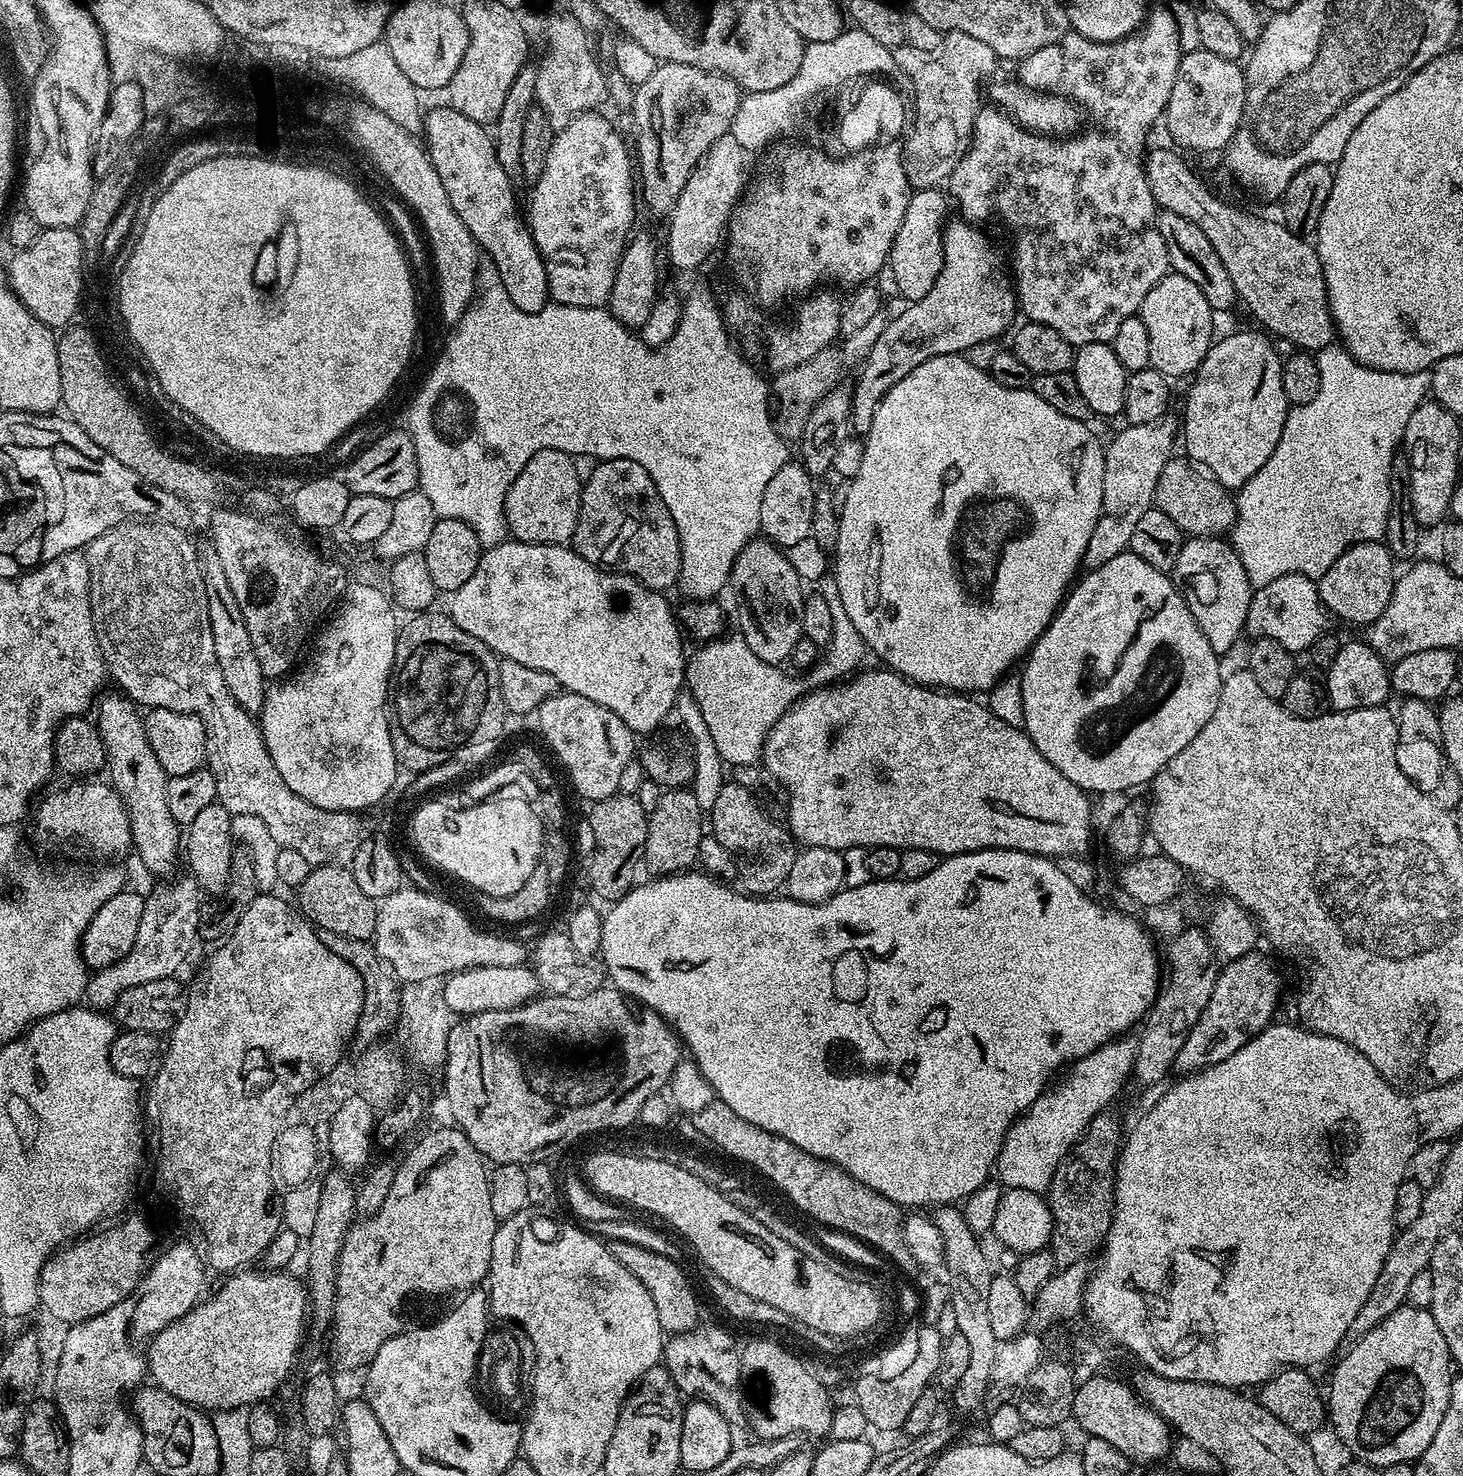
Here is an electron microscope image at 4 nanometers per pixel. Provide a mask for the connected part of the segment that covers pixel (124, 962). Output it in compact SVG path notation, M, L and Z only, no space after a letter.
M184 874L181 880L175 880L157 883L160 885L144 896L142 922L138 922L138 938L134 938L130 954L126 954L126 958L122 958L117 964L91 973L86 1000L93 1009L111 1010L126 990L142 986L146 982L158 982L158 978L175 977L176 971L187 962L192 947L198 944L202 893L191 875Z

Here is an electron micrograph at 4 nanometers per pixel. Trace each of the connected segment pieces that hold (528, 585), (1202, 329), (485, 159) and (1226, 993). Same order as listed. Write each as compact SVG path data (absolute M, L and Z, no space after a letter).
M507 539L503 544L495 544L481 555L478 570L470 574L470 579L458 590L451 593L452 609L450 615L455 624L462 626L466 634L474 634L478 642L482 642L497 657L514 662L522 662L522 666L530 666L534 670L546 670L546 674L554 674L557 685L563 691L573 692L582 698L590 698L590 702L598 702L598 706L606 706L610 714L618 714L622 722L634 734L652 732L664 719L673 715L676 700L683 691L686 682L686 651L682 644L684 639L677 613L668 605L669 597L663 592L650 590L646 585L639 584L632 576L625 576L623 572L613 572L601 568L598 564L586 562L571 547L563 544L524 544L521 540Z
M1169 271L1158 282L1158 286L1154 286L1154 290L1142 298L1138 314L1142 322L1146 322L1146 334L1150 337L1151 367L1169 378L1191 377L1214 343L1214 313L1210 302L1206 302L1206 297L1202 295L1202 290L1198 290L1190 278Z
M451 106L436 108L432 113L424 116L423 143L428 149L428 156L434 162L434 170L438 170L438 178L442 178L442 186L446 186L446 194L450 194L450 202L462 222L466 222L466 230L476 240L483 251L488 251L491 267L500 275L506 294L510 294L510 302L518 306L518 310L537 312L549 303L548 279L546 268L540 257L538 246L532 237L532 230L528 227L522 208L516 205L516 196L512 193L514 182L509 179L506 170L496 157L496 146L489 129L485 125L466 118L466 114L458 114Z
M1261 950L1247 952L1242 958L1227 961L1217 971L1210 1002L1202 1010L1202 1018L1194 1022L1182 1050L1178 1050L1175 1071L1180 1074L1199 1072L1212 1064L1230 1058L1234 1050L1242 1050L1263 1028L1277 1019L1276 1007L1280 1004L1280 972L1276 964Z

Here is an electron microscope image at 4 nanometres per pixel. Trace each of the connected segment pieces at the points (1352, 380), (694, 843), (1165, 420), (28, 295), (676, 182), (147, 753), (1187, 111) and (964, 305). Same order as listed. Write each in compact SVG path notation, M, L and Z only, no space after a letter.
M1329 346L1321 348L1319 352L1315 353L1320 379L1318 394L1314 394L1314 398L1310 398L1310 402L1289 407L1286 426L1282 426L1282 438L1278 438L1278 446L1274 446L1274 454L1270 454L1270 458L1266 458L1266 466L1262 466L1262 470L1258 470L1258 474L1254 474L1254 478L1250 478L1250 482L1243 484L1235 493L1236 520L1232 524L1230 543L1238 554L1238 558L1242 562L1242 570L1246 570L1246 578L1251 582L1253 589L1266 586L1270 582L1274 582L1274 578L1282 578L1286 574L1318 578L1322 574L1326 574L1326 570L1330 570L1330 566L1334 566L1334 562L1338 562L1338 558L1347 548L1352 548L1355 544L1365 544L1371 540L1380 542L1384 539L1390 498L1392 497L1392 491L1388 485L1392 459L1397 456L1398 449L1403 445L1406 426L1410 423L1414 410L1418 410L1418 406L1423 400L1429 399L1432 390L1432 373L1426 371L1398 374L1386 370L1374 370L1362 366L1350 355L1339 354L1340 356L1336 356L1334 349L1335 347Z
M691 787L670 788L661 791L658 806L648 813L648 833L642 857L643 867L648 867L653 877L670 876L691 869L699 861L699 842L706 834L706 812L698 804Z
M1165 414L1149 424L1128 424L1104 448L1102 510L1094 534L1084 551L1085 569L1106 566L1110 558L1128 551L1130 537L1146 510L1153 508L1154 490L1162 478L1162 466L1173 459L1172 447L1178 444L1178 420Z
M46 228L41 230L38 238L30 246L11 253L12 261L6 265L8 283L11 284L14 294L38 318L53 330L63 329L65 324L74 320L81 311L82 294L79 291L80 279L86 276L86 267L83 258L83 240L76 228Z
M657 63L654 74L650 74L646 82L635 85L630 115L632 115L632 132L636 135L634 168L638 173L638 192L642 197L643 207L645 204L646 207L662 214L671 211L675 200L691 176L692 168L710 150L720 135L729 133L741 99L740 85L735 84L729 76L722 76L719 72L707 72L689 64Z
M104 694L99 697L100 717L94 720L104 743L106 772L112 775L110 783L128 811L134 852L140 855L146 871L160 876L156 878L168 878L173 875L171 872L176 864L176 855L182 852L182 825L174 822L166 799L168 775L166 770L162 770L158 758L154 758L154 750L150 750L144 716L136 713L139 712L137 705L123 694L115 695L108 697Z
M1203 50L1195 51L1185 51L1181 55L1178 78L1174 78L1174 90L1170 90L1166 113L1168 132L1172 135L1171 143L1181 144L1176 145L1181 149L1193 148L1196 152L1219 153L1227 149L1242 122L1246 106L1244 69L1235 60L1218 58L1218 54Z
M963 218L949 219L945 223L944 261L942 262L942 274L938 274L938 282L934 282L934 287L930 289L930 294L926 294L926 298L911 301L904 306L908 308L902 309L893 320L891 317L885 323L882 334L878 334L878 342L870 346L868 356L859 365L860 377L854 380L852 389L850 428L853 433L867 434L874 422L874 410L878 410L880 399L898 382L902 382L902 378L906 378L910 370L922 366L922 362L935 356L963 354L968 347L980 342L999 341L999 336L1004 331L1007 333L1017 323L1018 301L1013 277L1009 273L1008 276L1004 273L1004 264L1000 261L995 246L988 241L987 234L980 228L983 227Z

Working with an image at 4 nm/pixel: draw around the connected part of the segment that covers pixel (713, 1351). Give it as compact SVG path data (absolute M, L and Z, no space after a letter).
M704 1324L665 1339L662 1367L683 1395L708 1400L733 1426L745 1423L746 1392L741 1378L740 1351L728 1331Z

